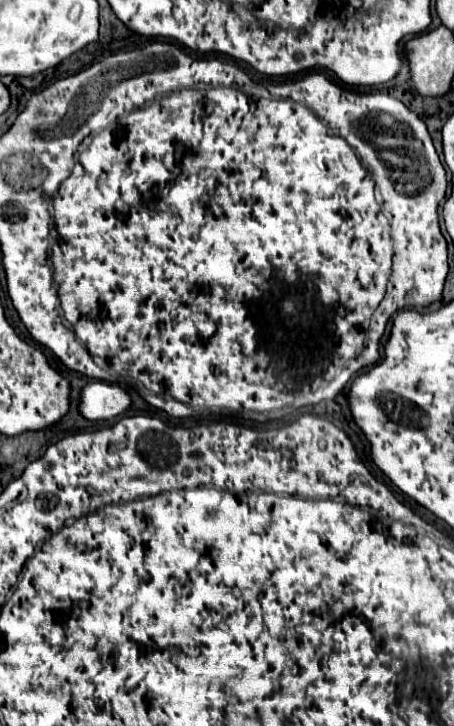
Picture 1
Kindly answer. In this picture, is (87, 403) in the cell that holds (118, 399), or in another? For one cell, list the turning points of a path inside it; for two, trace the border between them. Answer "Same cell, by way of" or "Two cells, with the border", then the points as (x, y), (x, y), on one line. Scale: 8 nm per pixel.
Same cell, by way of (112, 391)

